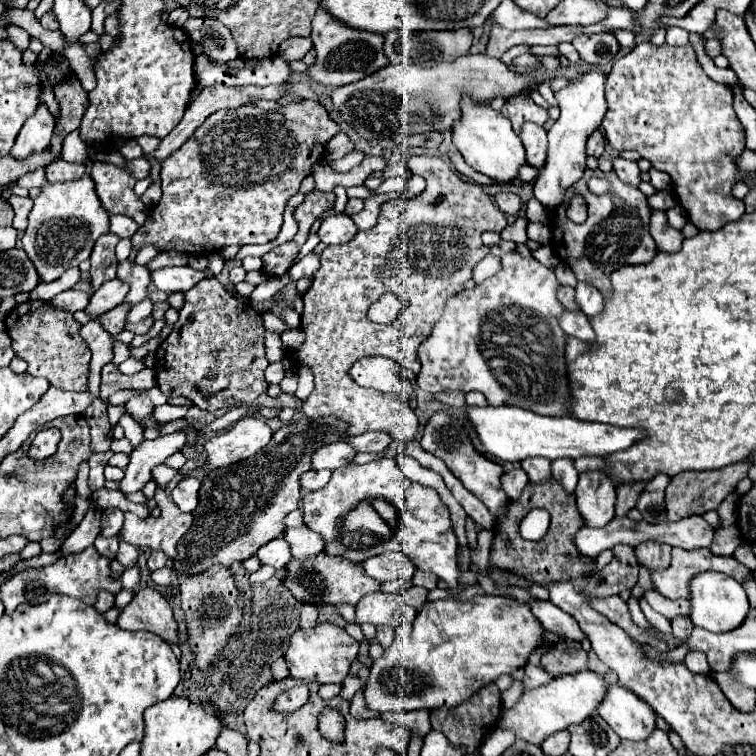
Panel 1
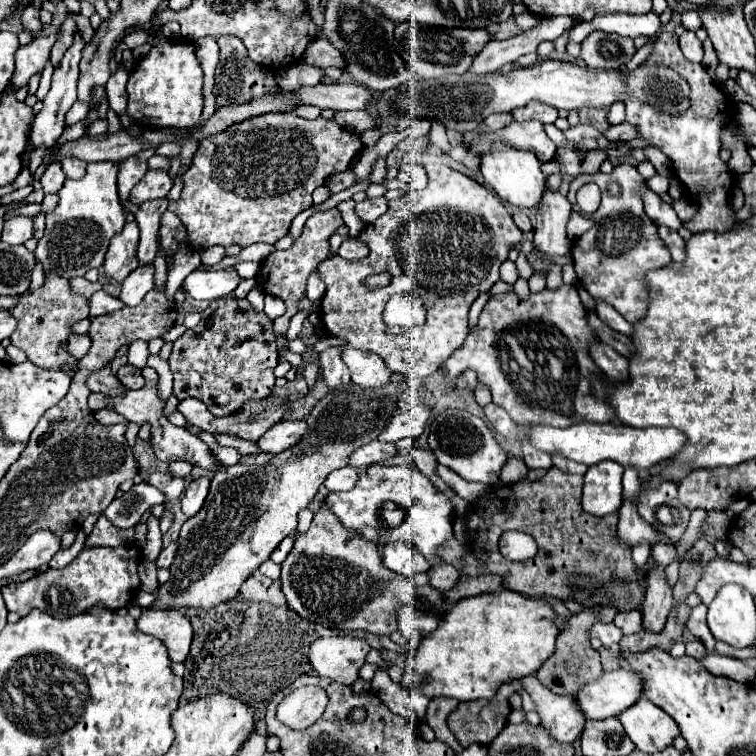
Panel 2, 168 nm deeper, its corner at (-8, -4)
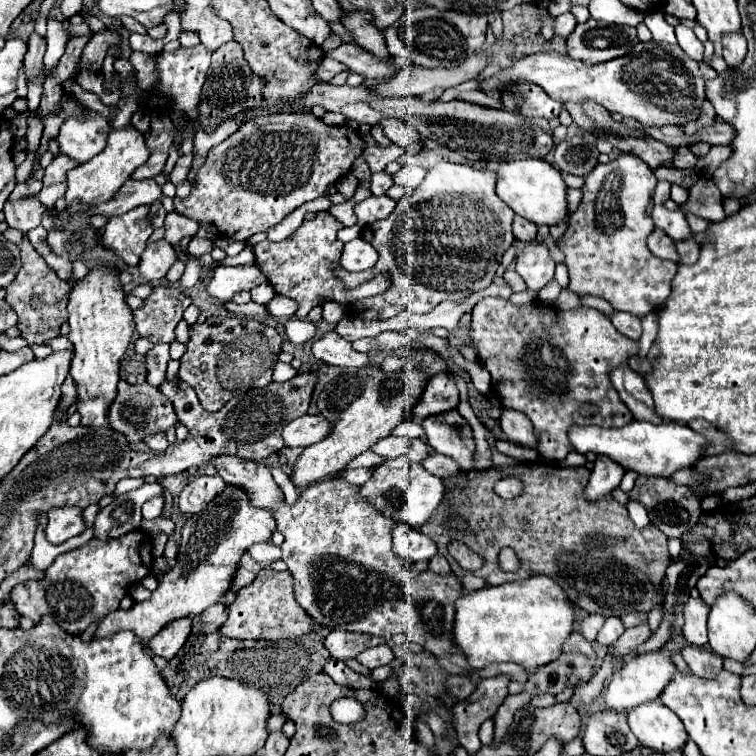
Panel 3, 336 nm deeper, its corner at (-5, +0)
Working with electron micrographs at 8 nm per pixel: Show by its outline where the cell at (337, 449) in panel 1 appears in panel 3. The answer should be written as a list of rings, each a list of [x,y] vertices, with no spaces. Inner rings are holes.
[[[386,436],[372,446],[372,452],[376,452],[382,458],[406,456],[408,450],[410,450],[410,440],[408,438],[396,438],[396,436]]]

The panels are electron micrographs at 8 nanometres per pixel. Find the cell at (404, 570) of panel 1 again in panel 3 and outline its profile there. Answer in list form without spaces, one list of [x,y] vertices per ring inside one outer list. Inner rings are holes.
[[[404,522],[396,524],[392,536],[394,536],[396,554],[408,558],[410,562],[430,560],[436,554],[436,544],[428,536],[424,536],[420,530],[414,530]]]

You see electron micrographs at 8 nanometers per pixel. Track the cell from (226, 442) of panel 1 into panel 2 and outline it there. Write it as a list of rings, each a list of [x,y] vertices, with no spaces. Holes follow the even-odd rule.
[[[287,420],[287,422],[277,422],[277,426],[273,426],[271,430],[267,430],[257,442],[255,446],[265,452],[265,454],[279,454],[283,450],[287,450],[289,446],[293,446],[295,442],[301,440],[301,436],[305,434],[307,424],[303,420]]]

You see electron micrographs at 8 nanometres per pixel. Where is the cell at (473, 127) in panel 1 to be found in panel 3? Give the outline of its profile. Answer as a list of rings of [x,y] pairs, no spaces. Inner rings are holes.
[[[540,158],[514,160],[500,164],[496,194],[502,202],[506,202],[518,216],[530,220],[536,226],[558,226],[568,220],[568,200],[566,200],[566,182],[562,174],[552,168],[550,162]]]

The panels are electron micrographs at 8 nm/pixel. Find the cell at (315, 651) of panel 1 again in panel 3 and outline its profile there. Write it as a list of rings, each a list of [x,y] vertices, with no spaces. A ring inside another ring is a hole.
[[[332,630],[324,646],[330,650],[332,658],[338,660],[348,660],[356,658],[360,652],[364,652],[370,646],[380,646],[386,640],[382,636],[370,636],[370,634],[356,634],[356,632],[344,632],[344,630]]]

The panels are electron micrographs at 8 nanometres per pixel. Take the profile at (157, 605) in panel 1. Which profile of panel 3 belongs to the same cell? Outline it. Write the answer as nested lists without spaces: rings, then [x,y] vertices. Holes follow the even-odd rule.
[[[182,618],[176,622],[170,622],[162,632],[158,632],[148,646],[162,658],[172,660],[178,650],[184,646],[186,638],[190,636],[190,628],[192,628],[192,620],[190,618]]]

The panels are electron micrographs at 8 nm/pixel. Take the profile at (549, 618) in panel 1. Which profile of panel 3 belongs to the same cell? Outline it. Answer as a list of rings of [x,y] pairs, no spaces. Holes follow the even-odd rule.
[[[610,616],[606,618],[605,623],[599,631],[596,640],[600,644],[608,647],[614,643],[614,640],[616,640],[618,636],[622,636],[622,632],[624,632],[624,630],[626,630],[626,628],[624,628],[624,624],[620,622],[620,618]]]

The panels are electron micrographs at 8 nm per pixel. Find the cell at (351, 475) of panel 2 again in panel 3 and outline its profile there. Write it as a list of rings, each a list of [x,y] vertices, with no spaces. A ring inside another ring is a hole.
[[[356,468],[356,470],[346,470],[342,478],[348,480],[348,482],[352,482],[352,484],[362,486],[362,484],[366,484],[370,480],[372,472],[374,472],[374,468]]]

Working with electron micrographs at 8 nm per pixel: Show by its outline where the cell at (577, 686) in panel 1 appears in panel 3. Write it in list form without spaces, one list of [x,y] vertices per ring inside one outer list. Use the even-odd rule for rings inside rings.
[[[668,650],[638,654],[636,658],[626,662],[626,666],[622,670],[618,670],[612,676],[612,680],[606,688],[606,704],[614,710],[626,710],[626,708],[634,708],[638,704],[656,700],[662,694],[662,690],[670,684],[670,678],[674,678],[676,672],[678,672],[676,664],[672,662],[672,656]]]

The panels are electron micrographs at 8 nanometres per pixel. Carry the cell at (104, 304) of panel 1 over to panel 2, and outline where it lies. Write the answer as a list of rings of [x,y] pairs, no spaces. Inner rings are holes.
[[[139,266],[123,280],[117,298],[125,306],[137,306],[151,288],[153,288],[153,266]]]

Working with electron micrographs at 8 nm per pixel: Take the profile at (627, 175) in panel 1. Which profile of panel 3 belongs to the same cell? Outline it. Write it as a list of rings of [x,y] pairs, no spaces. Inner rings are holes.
[[[654,206],[652,210],[652,220],[656,228],[664,230],[674,242],[680,240],[690,240],[694,234],[686,222],[686,216],[680,210],[666,210],[664,206]]]

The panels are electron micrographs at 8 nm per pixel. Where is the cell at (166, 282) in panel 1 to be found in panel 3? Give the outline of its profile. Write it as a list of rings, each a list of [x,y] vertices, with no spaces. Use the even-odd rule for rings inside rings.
[[[256,262],[246,266],[218,266],[214,270],[212,282],[206,286],[206,292],[218,300],[230,300],[242,290],[252,290],[258,284],[264,284],[266,276],[258,270]]]

